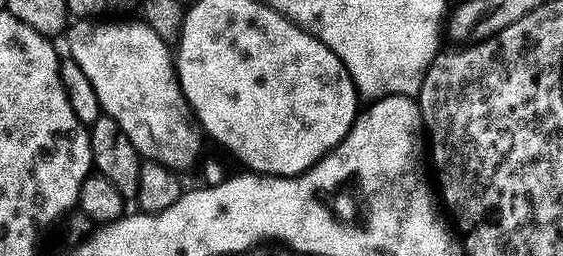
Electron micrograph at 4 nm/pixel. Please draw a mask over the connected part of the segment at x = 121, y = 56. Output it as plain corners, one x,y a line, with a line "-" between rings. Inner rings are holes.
80,19
75,23
69,24
66,30
66,38
68,37
67,52
76,60
78,67
82,67
82,72
86,74
86,79
90,79
90,83
94,86
94,91
98,94
98,103
101,110
107,116
114,119
114,123
118,123
118,127
122,127
122,131
126,131
126,139
130,139
130,143
134,143
134,147
140,152
141,158
149,161
157,161
162,163
168,169
183,171
197,164
200,153
200,137
202,133
194,124
193,118
190,116
190,110
187,102
184,100
183,94
180,92
179,82
176,80
176,68
174,66
174,53
170,48
169,42
165,38
158,36
154,31
150,31
150,27
145,25
139,19
133,21
124,21
121,25
96,25
92,26
93,22
88,19

